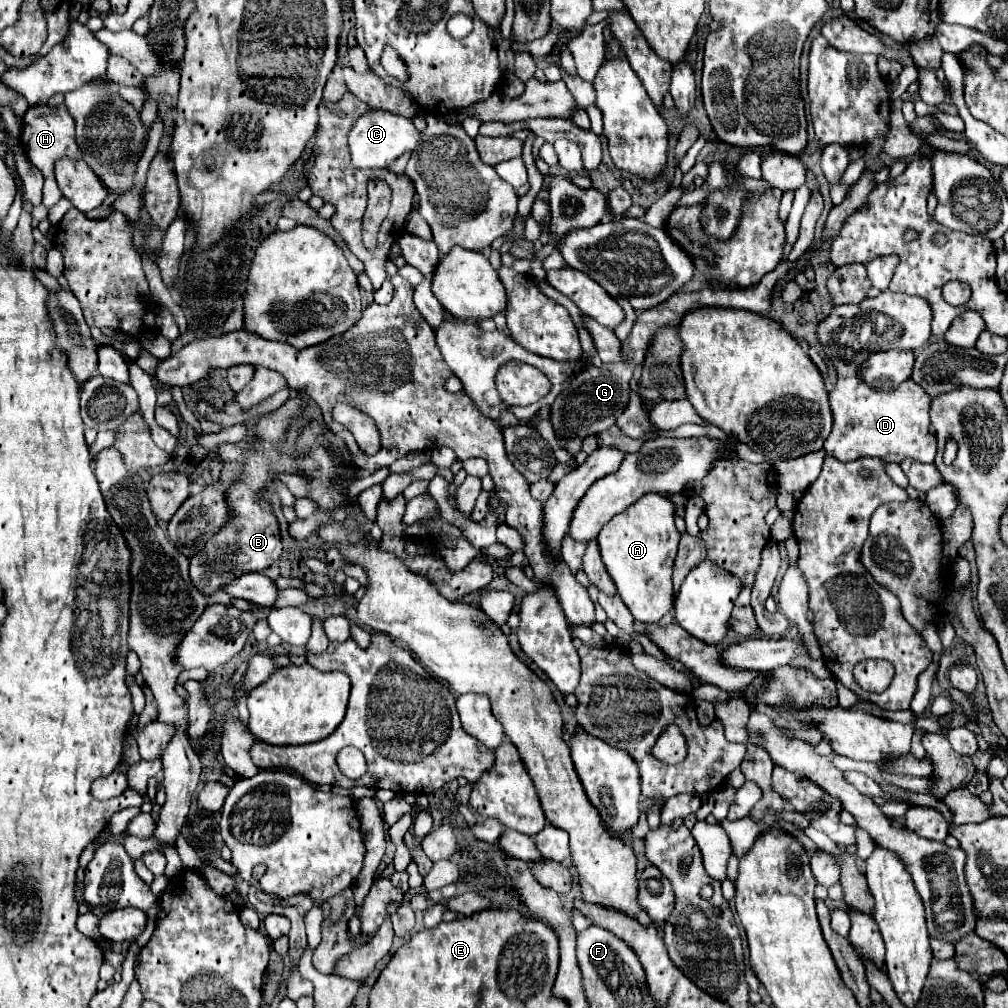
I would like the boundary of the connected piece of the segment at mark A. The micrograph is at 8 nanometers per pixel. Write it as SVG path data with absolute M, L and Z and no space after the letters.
M656 493L640 497L636 503L632 503L632 507L628 507L620 515L614 515L600 531L598 547L600 547L602 563L608 571L608 575L612 577L612 581L618 589L618 595L622 597L624 605L630 609L630 613L636 621L658 623L662 619L662 615L666 615L672 609L674 593L672 593L670 575L672 575L672 563L674 563L676 551L678 551L678 541L680 541L680 533L674 525L674 507L664 495L656 495Z

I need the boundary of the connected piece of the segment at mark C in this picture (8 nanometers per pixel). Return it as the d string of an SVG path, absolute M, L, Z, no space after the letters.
M370 111L354 123L348 135L350 159L352 165L360 169L388 169L390 163L394 163L406 151L414 151L418 141L420 141L420 131L414 127L410 119L388 111Z

